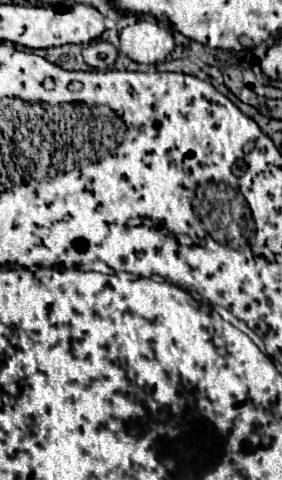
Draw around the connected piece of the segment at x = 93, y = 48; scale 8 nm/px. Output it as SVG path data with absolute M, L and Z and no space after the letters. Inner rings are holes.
M96 42L82 50L84 62L96 70L110 70L118 58L118 50L110 42Z

